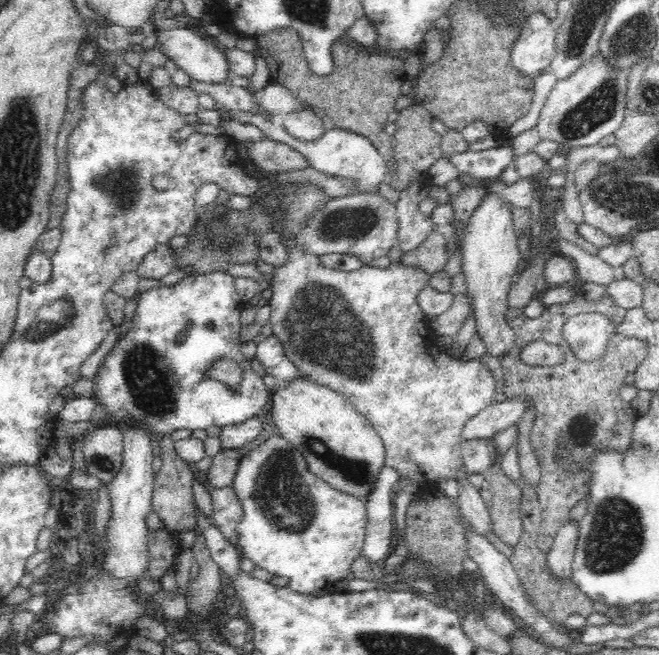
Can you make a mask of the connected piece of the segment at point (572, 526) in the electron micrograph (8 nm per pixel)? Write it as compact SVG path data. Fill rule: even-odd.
M568 520L558 529L553 545L546 553L546 563L554 577L571 578L576 542L578 542L578 521Z

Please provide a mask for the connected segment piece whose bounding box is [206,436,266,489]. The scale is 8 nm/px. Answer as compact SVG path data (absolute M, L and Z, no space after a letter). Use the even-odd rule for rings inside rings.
M256 436L254 440L247 442L244 448L230 448L221 450L213 456L212 465L206 471L207 480L212 488L222 488L231 486L236 471L238 470L242 455L254 448L254 444L262 444L262 436Z

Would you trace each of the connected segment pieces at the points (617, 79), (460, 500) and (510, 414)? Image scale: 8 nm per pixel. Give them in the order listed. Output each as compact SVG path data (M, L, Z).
M596 50L576 72L556 81L537 121L541 140L559 142L564 149L592 146L622 126L627 112L627 71L606 64L609 62Z
M464 466L456 474L456 481L460 483L460 494L458 498L452 500L453 504L461 509L462 515L473 526L476 534L488 536L493 532L491 515L486 509L480 491L468 481L467 475Z
M525 395L514 396L505 401L495 401L480 410L474 418L470 418L466 426L462 428L462 441L468 439L483 438L488 439L495 436L495 433L512 424L518 424L522 414L527 409Z

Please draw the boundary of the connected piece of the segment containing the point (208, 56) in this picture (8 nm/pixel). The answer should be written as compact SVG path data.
M168 15L162 22L154 20L152 24L156 31L156 45L159 46L159 51L173 60L174 64L179 66L190 78L208 84L226 83L230 76L227 58L212 43L208 43L207 39L194 33L193 30L189 30L184 20L172 19L172 15Z

